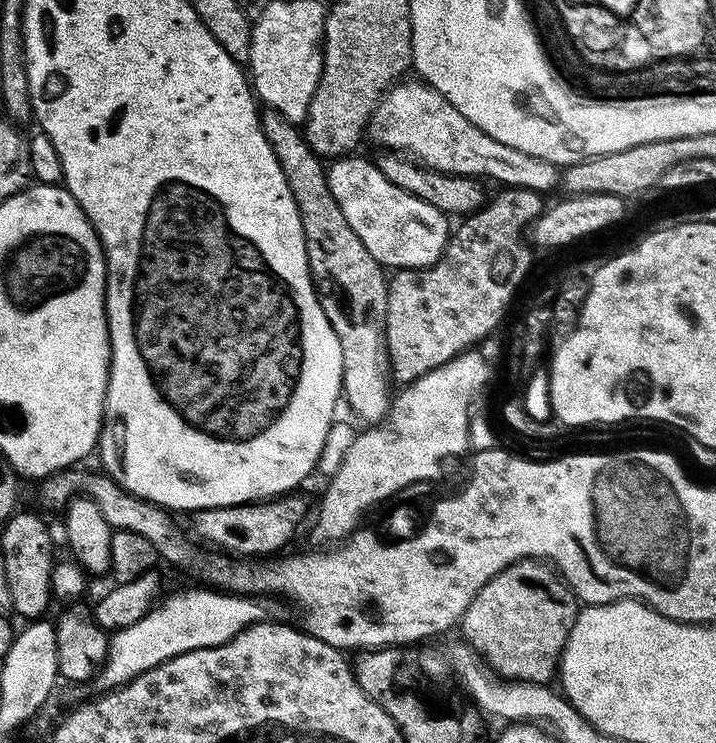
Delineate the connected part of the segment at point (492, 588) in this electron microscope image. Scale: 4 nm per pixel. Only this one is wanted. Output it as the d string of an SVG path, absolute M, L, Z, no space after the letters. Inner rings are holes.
M519 560L506 566L470 602L464 611L464 617L458 622L459 631L464 631L463 643L477 653L484 664L506 680L524 680L527 683L549 683L557 675L560 667L560 655L564 652L570 638L570 630L576 621L578 601L572 589L564 583L564 577L553 565L544 560Z

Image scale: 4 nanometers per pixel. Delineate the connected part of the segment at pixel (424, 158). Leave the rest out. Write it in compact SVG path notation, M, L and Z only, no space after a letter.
M416 78L408 79L393 84L378 102L366 129L367 139L381 144L381 149L407 154L435 172L473 178L489 176L500 186L529 188L541 194L549 194L558 188L562 172L557 165L522 154L522 150L514 150L514 146L502 146L502 142L478 130L474 122L462 118L448 99L430 85Z

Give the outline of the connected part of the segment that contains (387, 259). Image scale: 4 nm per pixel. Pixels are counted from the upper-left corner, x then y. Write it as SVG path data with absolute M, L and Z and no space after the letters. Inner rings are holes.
M360 154L341 156L331 161L326 171L330 194L334 194L334 202L338 202L342 214L346 214L350 230L362 238L362 246L366 246L385 269L429 268L444 253L450 235L449 217L430 206L430 202L422 202L422 198L398 190L371 159L363 160Z

